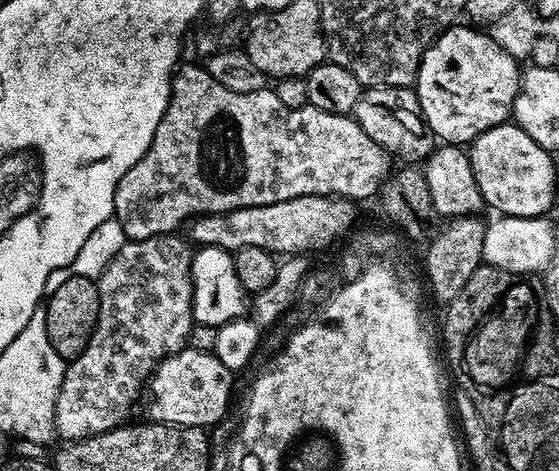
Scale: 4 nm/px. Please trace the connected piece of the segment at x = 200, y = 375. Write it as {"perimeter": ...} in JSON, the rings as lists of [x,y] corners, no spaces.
{"perimeter":[[[185,346],[156,365],[146,385],[147,419],[161,424],[177,424],[183,428],[194,426],[207,429],[229,415],[232,380],[234,374],[218,362],[215,352],[199,352]]]}

